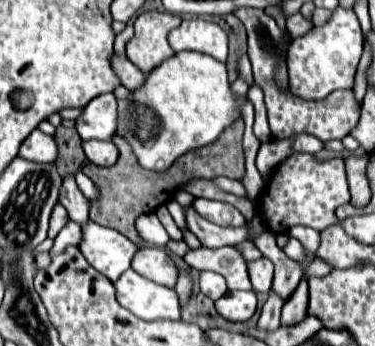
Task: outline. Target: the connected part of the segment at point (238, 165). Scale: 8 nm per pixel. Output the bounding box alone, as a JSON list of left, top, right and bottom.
[82,120,244,244]

